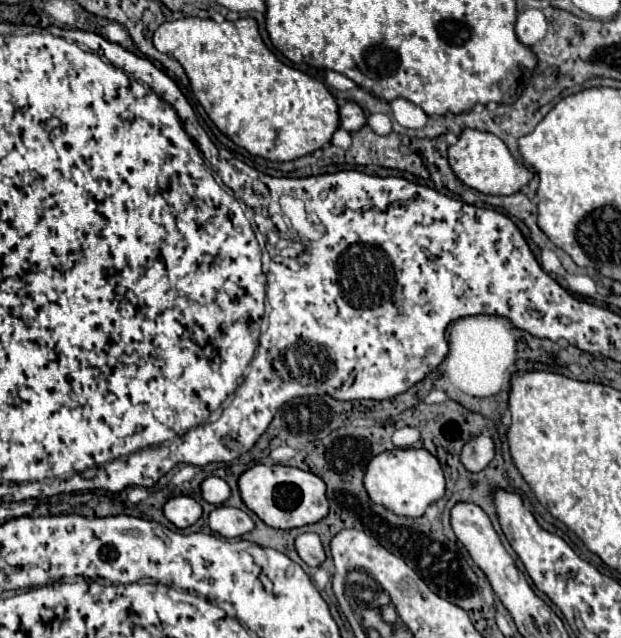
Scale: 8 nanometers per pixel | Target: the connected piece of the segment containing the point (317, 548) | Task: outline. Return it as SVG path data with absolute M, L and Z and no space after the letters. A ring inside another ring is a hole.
M302 533L302 535L298 535L294 545L296 545L296 551L298 551L300 559L304 563L308 563L310 567L318 567L326 559L322 543L320 543L320 537L316 533Z

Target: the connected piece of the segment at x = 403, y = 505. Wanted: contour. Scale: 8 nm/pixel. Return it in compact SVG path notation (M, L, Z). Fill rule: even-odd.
M394 449L376 455L368 463L364 487L374 503L404 517L420 517L430 503L444 495L444 473L438 459L426 449Z

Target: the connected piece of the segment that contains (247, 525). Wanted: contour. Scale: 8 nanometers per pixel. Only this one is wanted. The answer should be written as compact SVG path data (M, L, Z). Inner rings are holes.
M228 505L216 507L208 515L208 525L212 531L216 531L228 539L242 537L244 533L254 529L254 523L248 517L248 513L244 513L242 509L236 509L236 507L228 507Z

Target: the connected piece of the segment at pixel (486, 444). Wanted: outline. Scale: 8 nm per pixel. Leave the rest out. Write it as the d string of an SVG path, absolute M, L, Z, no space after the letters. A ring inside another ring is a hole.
M478 435L470 439L460 453L460 461L468 471L480 471L492 459L494 459L494 439L488 435Z

